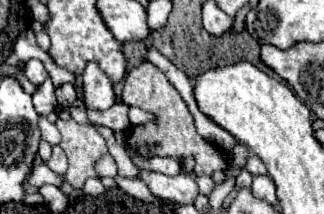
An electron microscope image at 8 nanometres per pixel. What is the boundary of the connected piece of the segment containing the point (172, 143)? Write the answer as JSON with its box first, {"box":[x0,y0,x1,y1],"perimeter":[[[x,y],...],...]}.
{"box":[122,60,228,174],"perimeter":[[[148,60],[142,62],[138,68],[130,70],[126,80],[124,80],[124,90],[122,90],[122,102],[128,106],[138,106],[144,110],[150,110],[156,114],[156,124],[144,124],[144,126],[136,126],[134,134],[128,138],[128,144],[132,146],[132,150],[136,150],[138,142],[148,142],[148,144],[158,144],[156,152],[158,156],[172,156],[176,160],[182,160],[186,156],[194,156],[196,158],[196,166],[194,166],[194,174],[212,174],[216,170],[226,170],[228,168],[228,160],[226,156],[210,142],[206,142],[204,138],[200,138],[196,134],[194,128],[194,118],[188,112],[184,100],[180,98],[180,94],[176,92],[176,88],[168,82],[168,78]]]}

